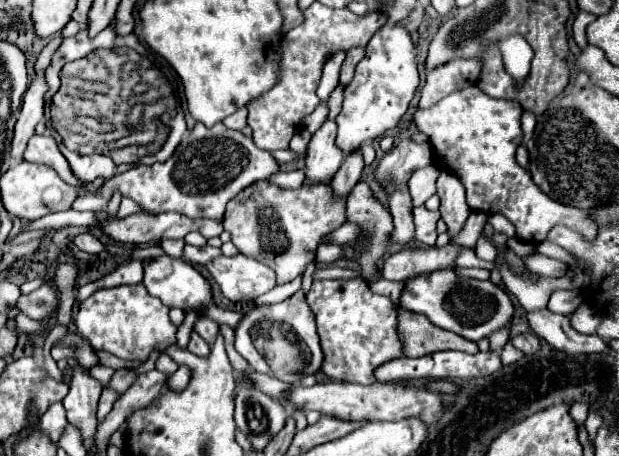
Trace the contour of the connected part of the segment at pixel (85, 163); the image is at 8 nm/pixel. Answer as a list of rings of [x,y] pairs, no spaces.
[[[62,141],[56,142],[60,151],[62,151],[62,155],[68,159],[72,173],[74,173],[80,181],[84,181],[86,185],[94,183],[98,177],[110,179],[110,177],[114,177],[116,173],[122,173],[122,171],[128,169],[128,165],[122,165],[122,167],[112,165],[112,161],[110,161],[108,155],[86,155],[86,157],[84,157],[84,155],[74,153],[74,151],[68,151],[68,149],[62,145]]]

